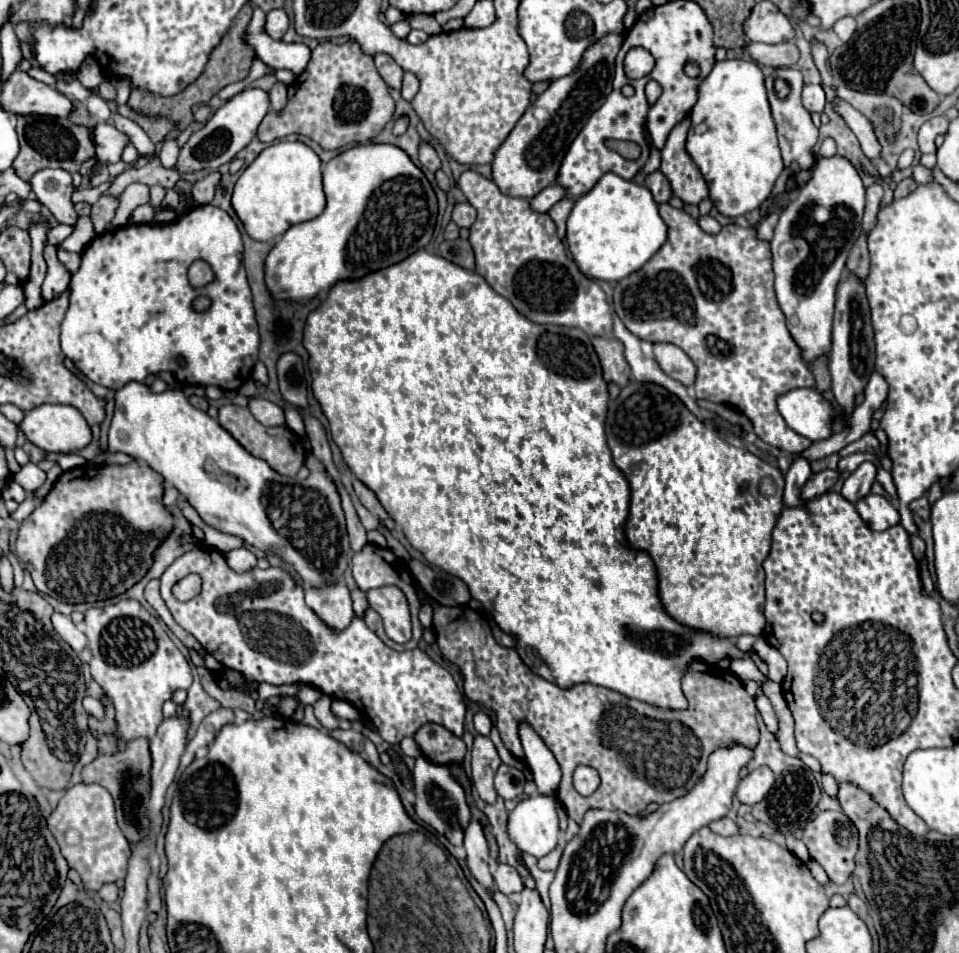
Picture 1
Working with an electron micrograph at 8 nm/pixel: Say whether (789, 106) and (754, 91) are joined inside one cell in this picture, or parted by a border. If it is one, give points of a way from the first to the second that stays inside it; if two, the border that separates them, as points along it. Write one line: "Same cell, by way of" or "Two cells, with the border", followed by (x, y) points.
Two cells, with the border (765, 77), (768, 101), (770, 102), (772, 117), (776, 124), (777, 138), (785, 168)

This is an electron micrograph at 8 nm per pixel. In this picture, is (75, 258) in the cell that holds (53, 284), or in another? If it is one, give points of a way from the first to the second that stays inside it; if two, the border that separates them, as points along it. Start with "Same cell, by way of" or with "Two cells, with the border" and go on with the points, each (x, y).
Two cells, with the border (55, 247), (57, 251), (57, 258), (67, 267), (67, 270), (72, 274)

